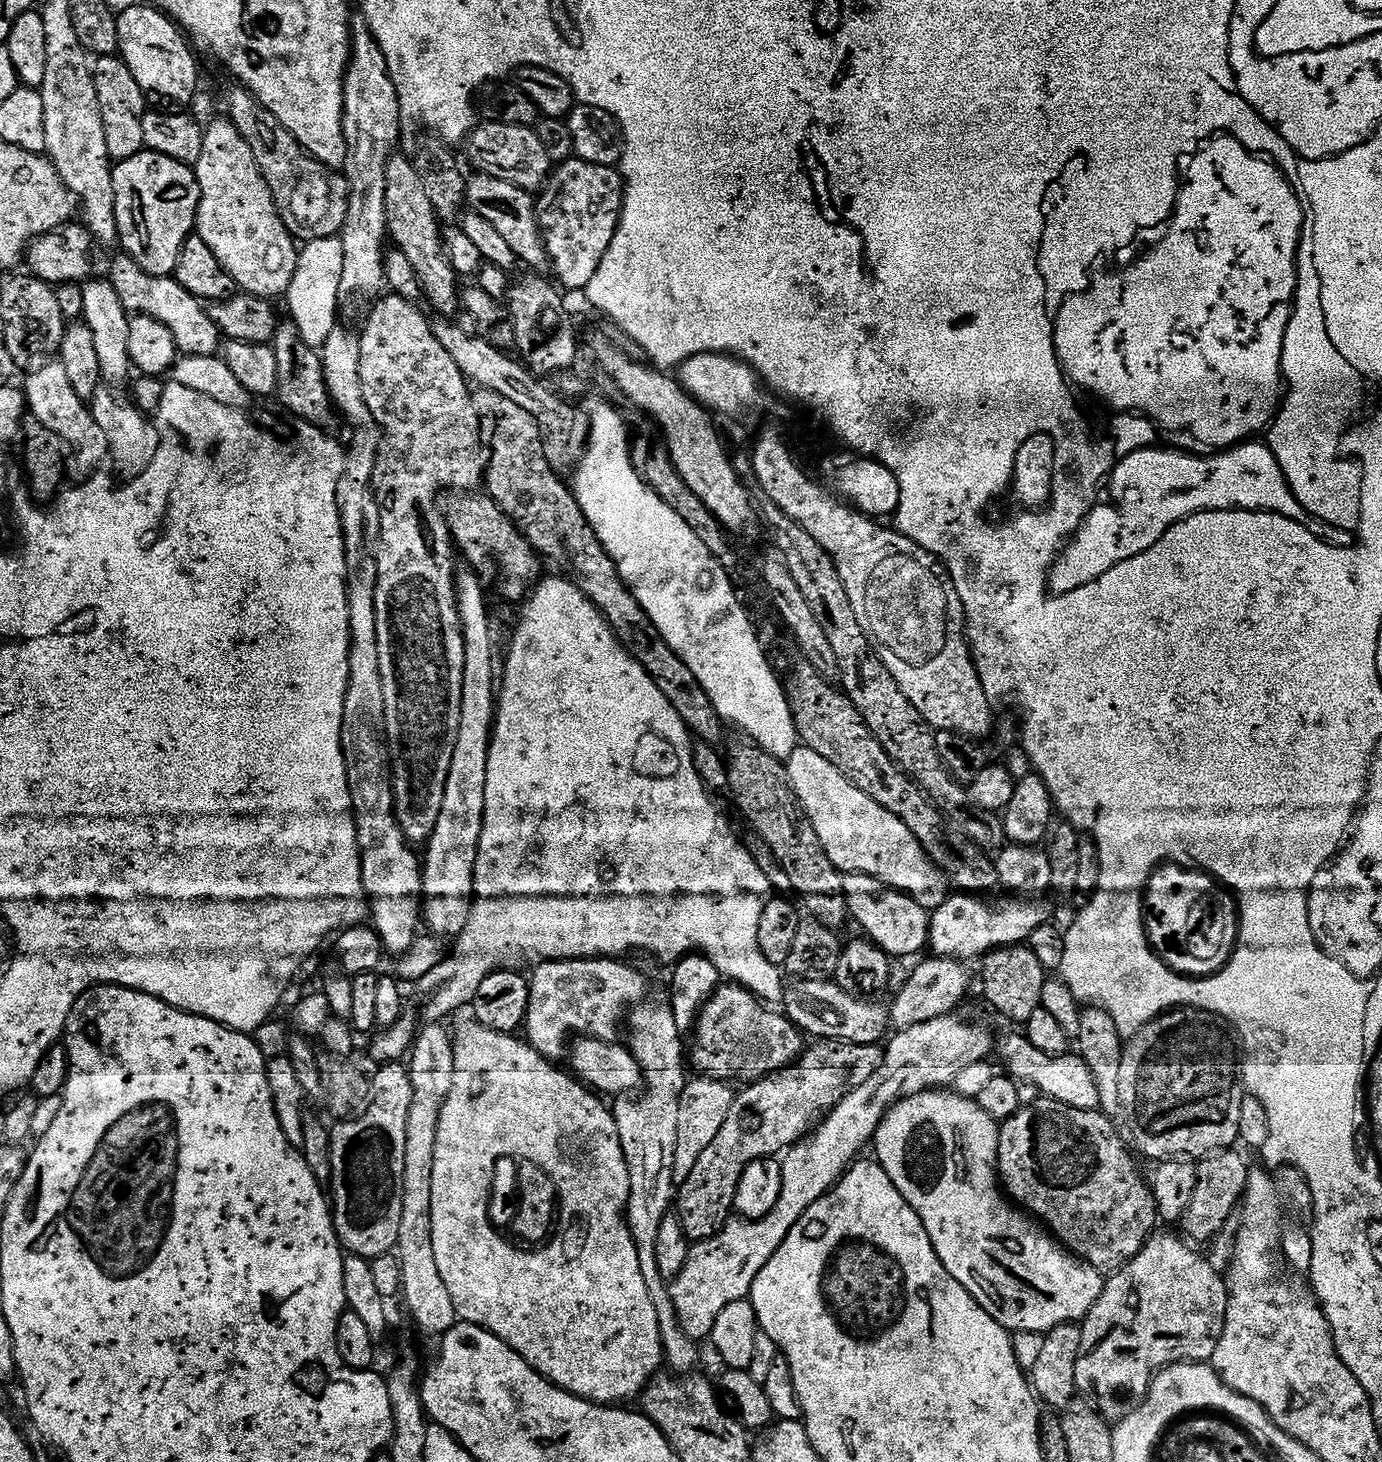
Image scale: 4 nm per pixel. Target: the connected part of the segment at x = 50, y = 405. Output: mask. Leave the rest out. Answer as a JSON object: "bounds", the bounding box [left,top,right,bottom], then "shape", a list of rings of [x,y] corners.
{"bounds":[22,362,109,478],"shape":[[[44,362],[37,368],[40,369],[30,373],[28,381],[22,384],[27,411],[31,419],[42,422],[42,426],[50,426],[50,430],[54,430],[54,434],[64,440],[71,452],[71,475],[73,472],[80,476],[76,478],[87,478],[99,469],[96,467],[100,460],[109,459],[106,433],[98,427],[98,422],[94,422],[91,407],[85,400],[78,398],[78,394],[74,394],[74,386],[70,386],[70,377],[62,365],[58,362]]]}

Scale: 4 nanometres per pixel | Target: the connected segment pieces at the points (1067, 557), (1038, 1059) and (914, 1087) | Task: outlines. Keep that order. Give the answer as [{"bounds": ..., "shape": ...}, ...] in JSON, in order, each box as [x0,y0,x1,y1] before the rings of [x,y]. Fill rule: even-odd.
[{"bounds":[1047,446,1308,596],"shape":[[[1245,446],[1221,456],[1187,456],[1177,450],[1147,447],[1129,451],[1117,463],[1110,473],[1112,504],[1097,503],[1080,531],[1072,533],[1055,557],[1056,565],[1048,576],[1047,591],[1052,596],[1064,596],[1102,578],[1116,564],[1150,550],[1175,524],[1196,512],[1244,508],[1247,512],[1277,512],[1308,525],[1308,516],[1296,508],[1296,499],[1288,496],[1265,448]]]},{"bounds":[998,1035,1099,1110],"shape":[[[1027,1035],[1008,1036],[1004,1041],[999,1041],[998,1056],[1004,1059],[1007,1075],[1017,1081],[1029,1080],[1038,1086],[1038,1090],[1049,1100],[1057,1100],[1068,1106],[1081,1108],[1082,1110],[1099,1109],[1098,1086],[1094,1082],[1094,1074],[1090,1072],[1090,1066],[1078,1054],[1067,1056],[1051,1056],[1042,1054],[1038,1046],[1028,1041]]]},{"bounds":[670,1014,994,1342],"shape":[[[953,1014],[942,1018],[930,1018],[930,1022],[922,1022],[918,1026],[910,1026],[897,1031],[896,1037],[884,1048],[882,1066],[878,1066],[878,1070],[874,1070],[874,1074],[870,1074],[870,1078],[866,1082],[862,1082],[862,1086],[849,1090],[842,1098],[842,1102],[838,1102],[838,1106],[824,1117],[814,1134],[809,1135],[798,1144],[793,1144],[788,1149],[780,1165],[782,1194],[778,1198],[778,1206],[774,1206],[774,1210],[770,1210],[770,1214],[766,1214],[766,1218],[761,1220],[729,1219],[718,1235],[711,1236],[708,1240],[697,1240],[689,1247],[686,1266],[682,1266],[682,1274],[678,1274],[678,1278],[671,1281],[670,1284],[678,1322],[682,1326],[682,1330],[686,1330],[688,1337],[697,1342],[707,1341],[714,1330],[714,1322],[718,1322],[718,1314],[722,1314],[722,1310],[726,1310],[726,1306],[730,1306],[730,1302],[738,1302],[751,1297],[752,1287],[758,1274],[766,1266],[766,1262],[770,1262],[770,1258],[774,1258],[778,1246],[782,1246],[782,1242],[786,1242],[786,1234],[790,1234],[790,1230],[794,1230],[794,1226],[798,1226],[802,1214],[806,1214],[806,1210],[810,1210],[810,1206],[814,1206],[814,1202],[818,1202],[827,1192],[831,1192],[836,1187],[837,1180],[863,1153],[860,1151],[867,1144],[869,1147],[873,1143],[876,1132],[884,1121],[884,1116],[899,1100],[904,1100],[914,1094],[943,1089],[945,1086],[951,1085],[955,1081],[956,1075],[962,1070],[966,1070],[966,1066],[987,1061],[991,1057],[988,1056],[991,1052],[993,1055],[994,1040],[992,1044],[991,1034],[982,1025],[967,1024],[966,1021],[959,1020],[958,1017],[959,1015]]]}]

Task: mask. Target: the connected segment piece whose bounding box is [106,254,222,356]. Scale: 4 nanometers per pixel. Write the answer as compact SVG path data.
M126 254L119 255L113 258L106 276L118 290L118 298L122 298L122 306L127 312L162 322L162 326L174 334L174 342L183 355L215 356L221 351L222 337L218 326L214 326L208 308L201 301L191 296L172 276L151 276Z

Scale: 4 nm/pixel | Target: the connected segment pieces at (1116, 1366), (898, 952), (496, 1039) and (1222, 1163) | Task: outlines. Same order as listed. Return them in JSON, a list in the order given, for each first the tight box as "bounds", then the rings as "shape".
[{"bounds":[1074,1231,1228,1422],"shape":[[[1157,1231],[1148,1237],[1148,1241],[1142,1246],[1142,1250],[1130,1262],[1126,1262],[1115,1272],[1111,1273],[1104,1281],[1102,1294],[1094,1306],[1088,1312],[1082,1321],[1082,1350],[1078,1350],[1078,1366],[1074,1370],[1076,1379],[1076,1391],[1085,1401],[1091,1403],[1092,1407],[1109,1422],[1119,1422],[1135,1412],[1144,1399],[1148,1396],[1148,1391],[1152,1385],[1152,1380],[1161,1368],[1166,1368],[1170,1364],[1177,1362],[1208,1362],[1211,1361],[1212,1355],[1218,1342],[1220,1334],[1224,1329],[1224,1315],[1228,1305],[1228,1285],[1225,1277],[1216,1273],[1216,1268],[1204,1256],[1199,1256],[1195,1252],[1193,1245],[1187,1239],[1179,1235],[1171,1236],[1168,1232]]]},{"bounds":[844,874,929,957],"shape":[[[848,874],[844,876],[844,894],[848,902],[848,914],[860,923],[865,937],[887,952],[889,957],[912,956],[929,947],[929,909],[923,908],[911,896],[895,890],[880,896],[882,885],[872,876]]]},{"bounds":[430,1022,664,1406],"shape":[[[469,1022],[469,1024],[462,1025],[460,1029],[455,1029],[456,1057],[454,1058],[454,1070],[456,1073],[454,1074],[454,1086],[446,1098],[446,1106],[442,1106],[442,1118],[438,1122],[438,1143],[434,1146],[434,1186],[430,1197],[434,1258],[438,1262],[438,1270],[442,1273],[442,1282],[446,1282],[446,1290],[450,1290],[450,1298],[454,1298],[454,1310],[457,1317],[463,1323],[482,1326],[486,1330],[490,1330],[490,1334],[502,1338],[502,1342],[509,1344],[532,1369],[545,1376],[551,1384],[559,1386],[563,1392],[580,1396],[584,1400],[591,1400],[593,1404],[620,1406],[628,1402],[624,1400],[632,1400],[635,1396],[637,1399],[653,1376],[661,1371],[664,1347],[658,1330],[658,1314],[654,1311],[654,1302],[650,1302],[650,1290],[646,1290],[646,1278],[642,1278],[642,1266],[638,1262],[638,1250],[634,1246],[634,1238],[628,1229],[626,1209],[630,1198],[630,1174],[626,1170],[626,1158],[622,1154],[622,1142],[618,1138],[616,1118],[613,1109],[609,1105],[607,1108],[603,1104],[605,1101],[595,1091],[585,1087],[575,1075],[569,1074],[567,1071],[564,1073],[560,1066],[538,1054],[523,1039],[520,1039],[520,1041],[515,1040],[516,1038],[515,1035],[501,1034],[475,1022]]]},{"bounds":[1179,1150,1250,1241],"shape":[[[1225,1150],[1215,1153],[1209,1157],[1205,1157],[1199,1164],[1198,1174],[1195,1175],[1194,1194],[1190,1198],[1190,1206],[1186,1210],[1186,1214],[1179,1220],[1179,1227],[1184,1227],[1183,1235],[1189,1241],[1196,1240],[1212,1240],[1224,1227],[1228,1224],[1228,1219],[1233,1219],[1234,1213],[1237,1211],[1238,1205],[1241,1203],[1244,1193],[1247,1191],[1248,1178],[1250,1168],[1247,1168],[1243,1158],[1236,1153],[1236,1150]]]}]

